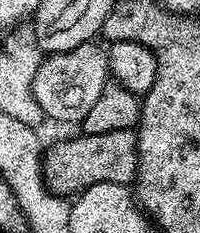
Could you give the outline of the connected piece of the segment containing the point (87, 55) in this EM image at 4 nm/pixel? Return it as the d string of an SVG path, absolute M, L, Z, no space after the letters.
M93 41L78 45L78 49L70 49L66 53L48 55L38 65L33 79L33 95L41 106L42 113L56 123L79 124L90 113L94 101L98 101L102 89L108 82L108 56L105 48Z

